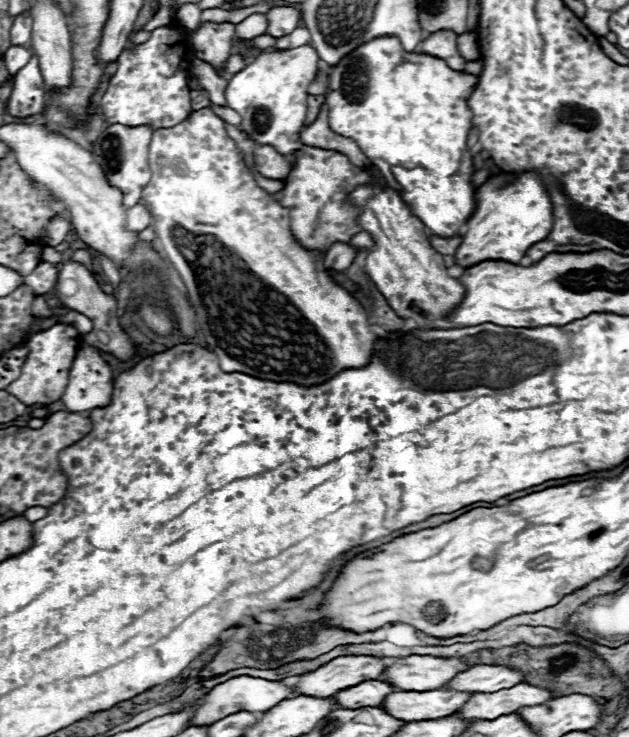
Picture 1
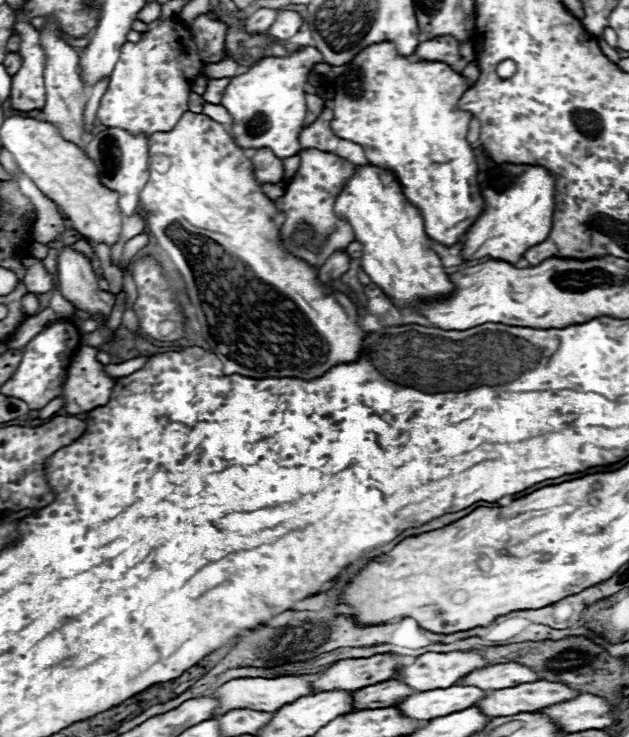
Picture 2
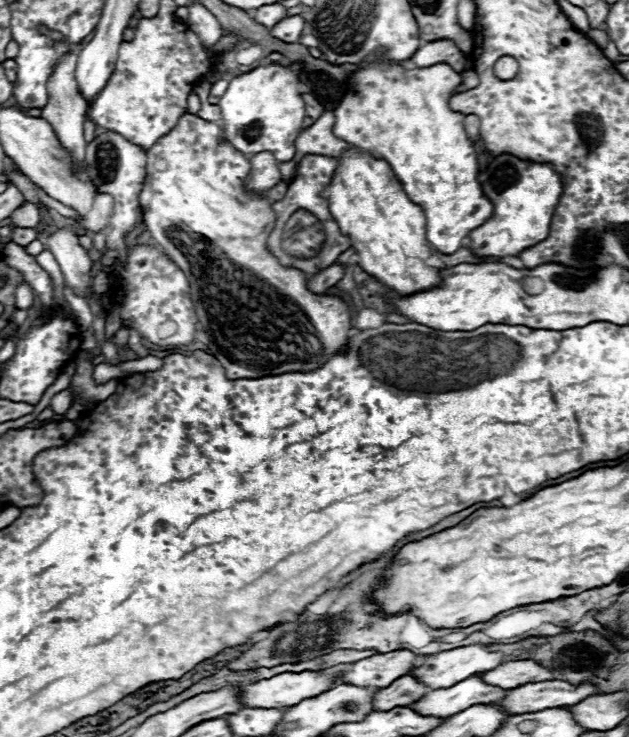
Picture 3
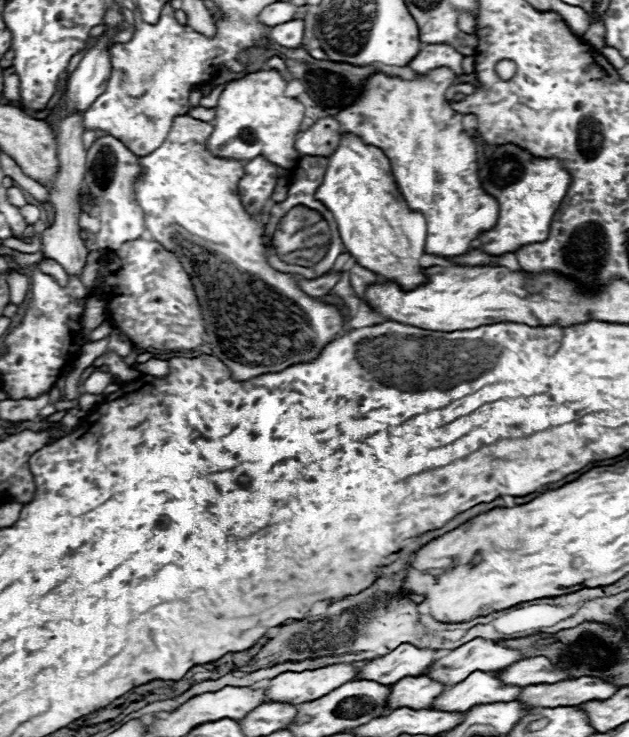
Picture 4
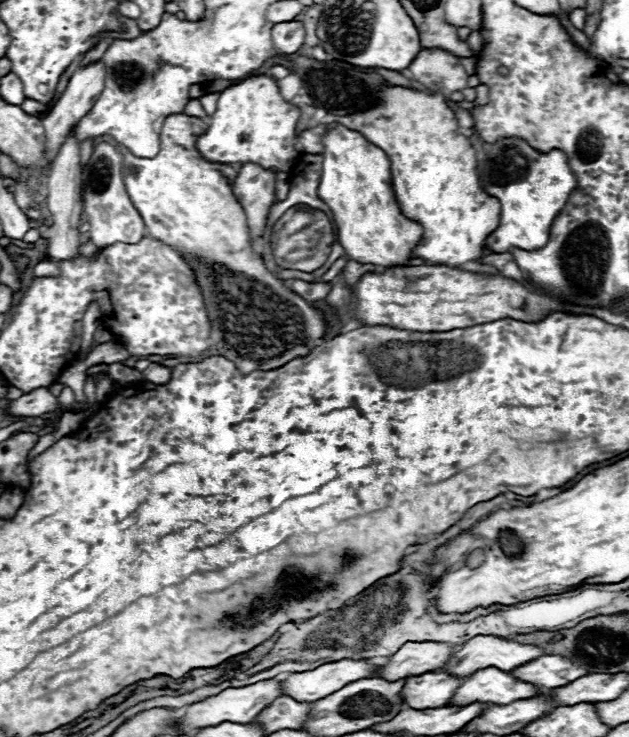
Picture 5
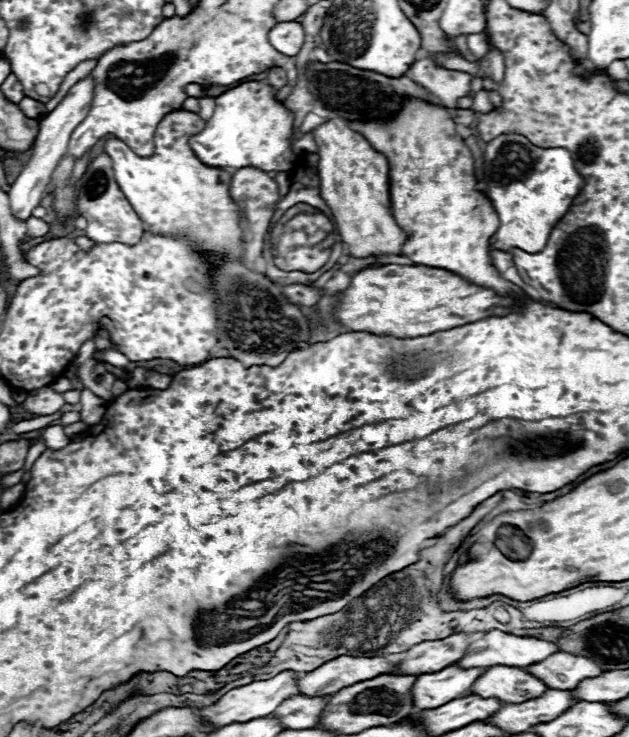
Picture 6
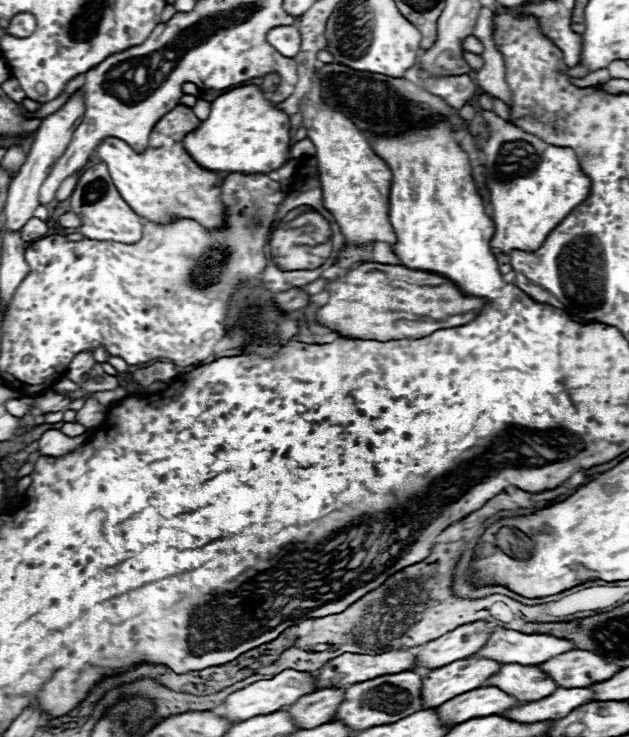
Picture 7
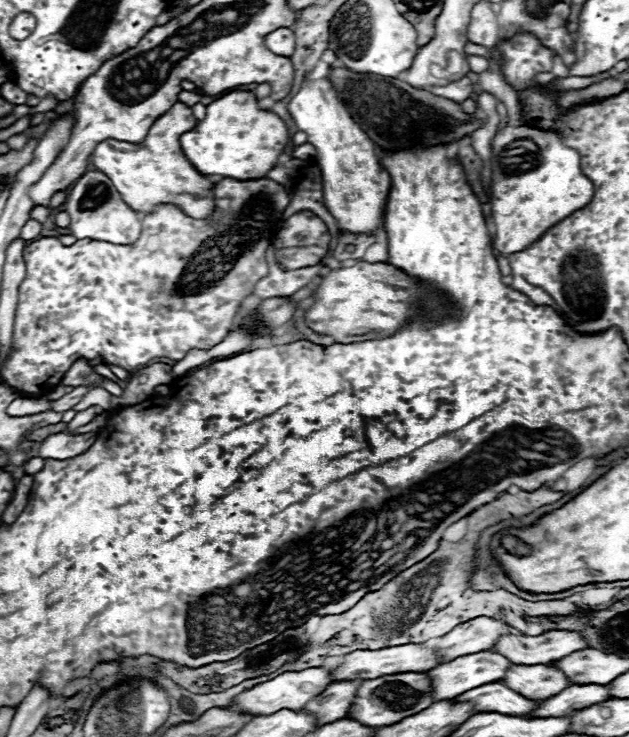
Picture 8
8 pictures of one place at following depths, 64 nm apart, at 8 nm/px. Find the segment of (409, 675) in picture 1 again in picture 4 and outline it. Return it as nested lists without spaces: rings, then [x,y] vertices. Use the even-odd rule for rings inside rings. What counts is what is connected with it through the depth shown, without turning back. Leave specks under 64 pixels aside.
[[[476,638],[442,654],[424,674],[446,686],[454,686],[470,676],[470,672],[496,672],[518,660],[522,660],[518,650],[508,650],[498,642]]]

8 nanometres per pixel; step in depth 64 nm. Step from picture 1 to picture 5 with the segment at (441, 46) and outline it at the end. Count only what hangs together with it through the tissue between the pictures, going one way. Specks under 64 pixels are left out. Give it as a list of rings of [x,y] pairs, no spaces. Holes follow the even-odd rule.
[[[424,48],[412,60],[410,72],[420,84],[432,90],[440,88],[446,98],[452,92],[466,88],[468,80],[468,74],[460,66],[460,58],[442,48]]]

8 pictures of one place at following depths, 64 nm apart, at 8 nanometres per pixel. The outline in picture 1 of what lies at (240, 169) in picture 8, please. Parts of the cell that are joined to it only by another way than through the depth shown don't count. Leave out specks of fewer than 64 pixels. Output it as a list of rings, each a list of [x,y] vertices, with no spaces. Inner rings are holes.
[[[298,46],[290,50],[260,52],[246,68],[236,72],[226,86],[226,102],[228,108],[242,116],[240,130],[250,134],[258,144],[274,146],[280,154],[300,150],[300,132],[308,110],[308,86],[316,76],[318,60],[312,46]]]

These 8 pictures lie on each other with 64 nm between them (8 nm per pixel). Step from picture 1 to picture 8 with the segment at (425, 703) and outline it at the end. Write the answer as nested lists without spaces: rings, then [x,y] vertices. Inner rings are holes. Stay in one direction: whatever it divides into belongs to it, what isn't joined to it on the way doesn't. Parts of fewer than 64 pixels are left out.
[[[512,664],[500,682],[514,688],[514,692],[522,692],[522,696],[530,696],[530,700],[546,700],[568,686],[568,680],[560,670],[544,664]]]

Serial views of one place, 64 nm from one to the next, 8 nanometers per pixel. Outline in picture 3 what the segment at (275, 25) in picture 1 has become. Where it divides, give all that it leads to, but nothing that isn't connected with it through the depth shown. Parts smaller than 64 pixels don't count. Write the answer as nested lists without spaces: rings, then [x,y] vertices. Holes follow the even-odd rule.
[[[286,16],[276,26],[270,28],[270,34],[282,42],[296,42],[302,36],[304,30],[304,18],[302,16]]]

